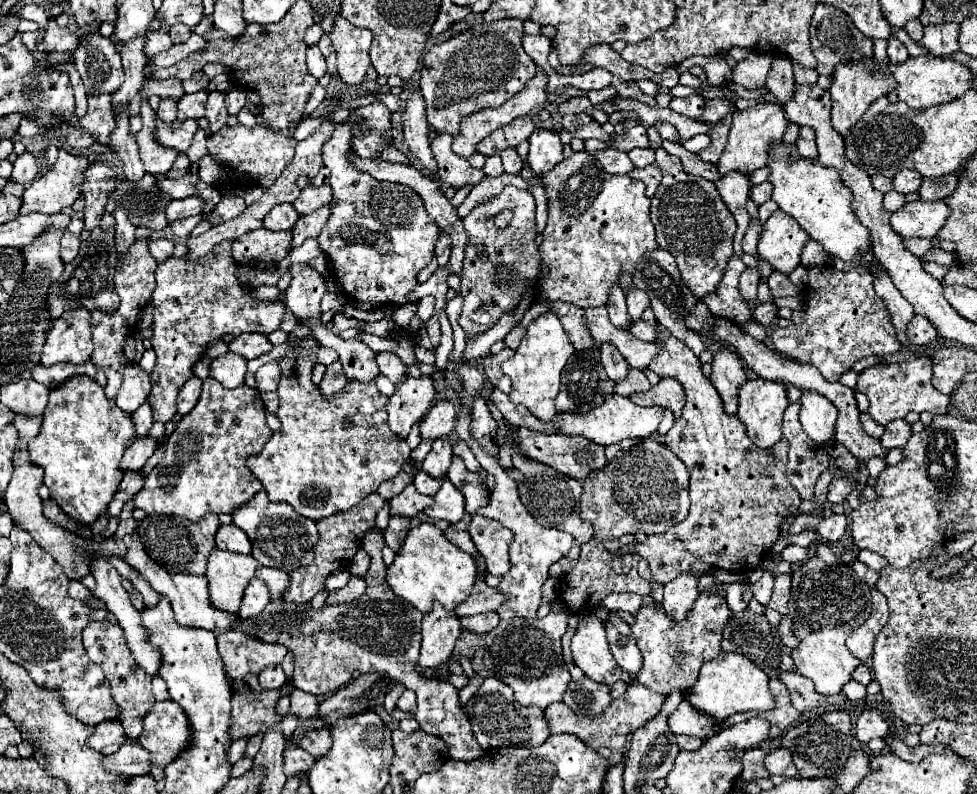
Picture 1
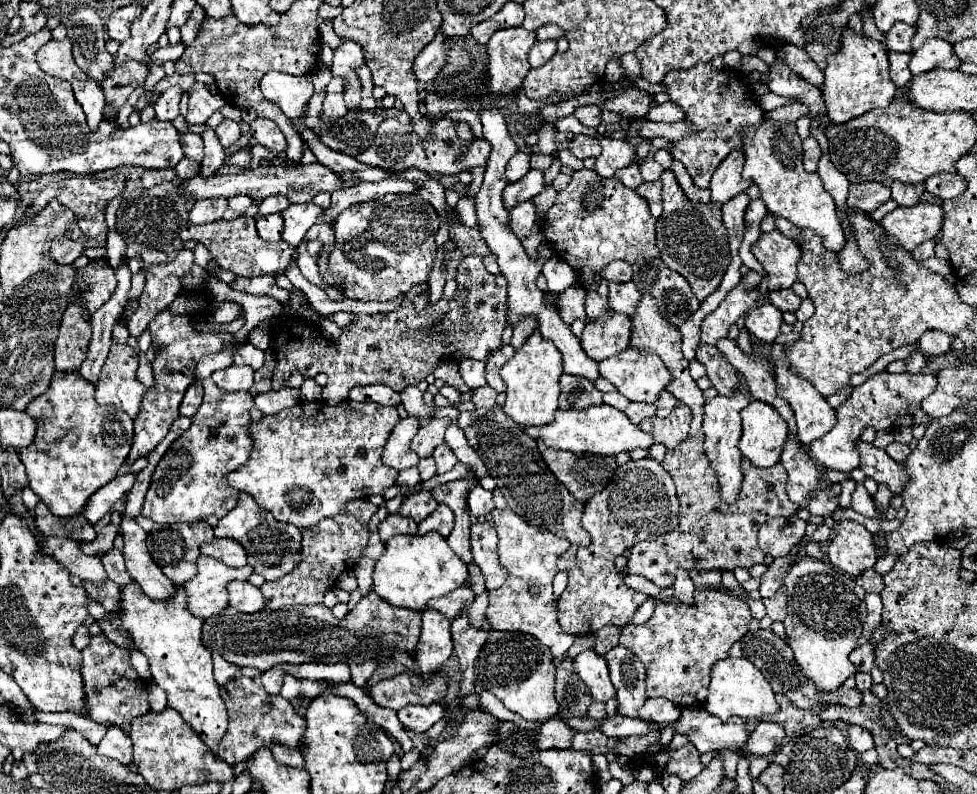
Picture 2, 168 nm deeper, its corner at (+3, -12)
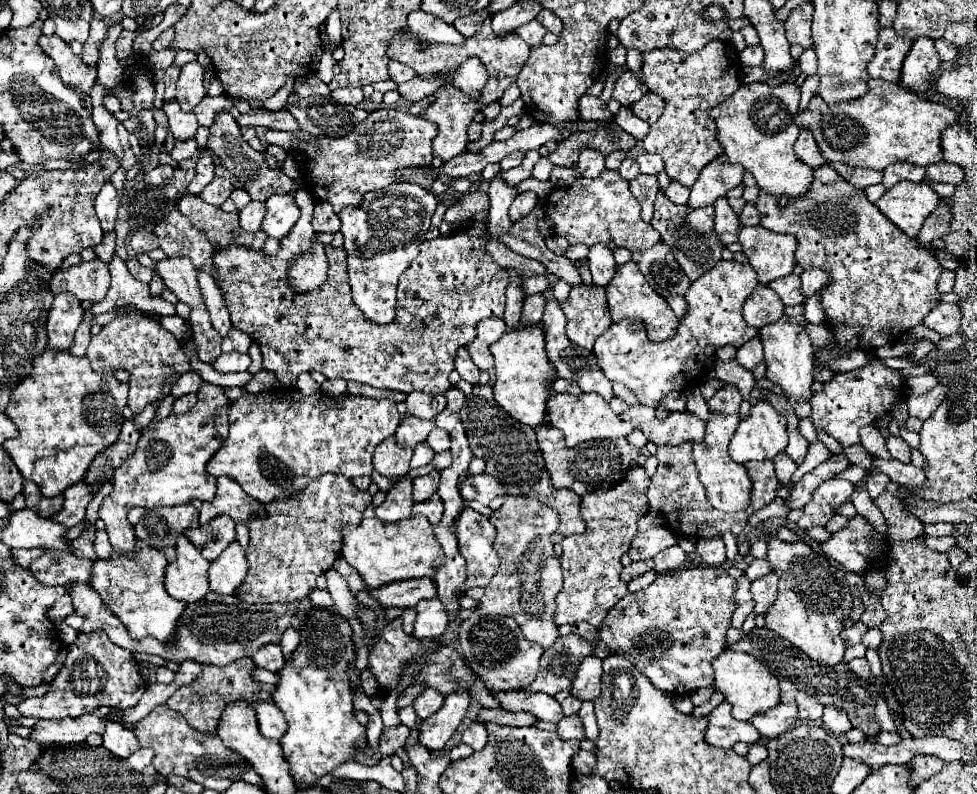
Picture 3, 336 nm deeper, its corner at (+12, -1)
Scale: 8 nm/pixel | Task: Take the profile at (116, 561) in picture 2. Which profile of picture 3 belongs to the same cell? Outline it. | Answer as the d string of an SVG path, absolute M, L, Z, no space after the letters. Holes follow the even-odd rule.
M96 531L96 539L94 539L94 551L98 559L108 559L112 555L112 545L108 541L106 531Z

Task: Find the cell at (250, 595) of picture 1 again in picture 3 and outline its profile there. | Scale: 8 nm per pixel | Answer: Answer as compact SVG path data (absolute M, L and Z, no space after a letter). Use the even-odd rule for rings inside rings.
M232 543L216 561L210 565L210 589L220 595L234 595L244 585L248 561L238 543Z

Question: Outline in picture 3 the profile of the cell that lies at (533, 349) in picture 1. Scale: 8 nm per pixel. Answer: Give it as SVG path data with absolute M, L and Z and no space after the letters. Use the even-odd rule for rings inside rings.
M530 325L506 331L496 343L490 345L490 353L496 361L496 383L492 389L498 405L504 407L516 421L524 425L542 425L546 417L546 399L550 397L550 385L556 379L556 369L546 355L542 327Z

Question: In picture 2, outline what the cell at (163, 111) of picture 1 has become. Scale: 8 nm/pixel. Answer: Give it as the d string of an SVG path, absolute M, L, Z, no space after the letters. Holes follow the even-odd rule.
M171 86L155 100L153 108L155 108L159 120L173 120L179 116L179 100L181 100L183 92L185 90L181 86Z

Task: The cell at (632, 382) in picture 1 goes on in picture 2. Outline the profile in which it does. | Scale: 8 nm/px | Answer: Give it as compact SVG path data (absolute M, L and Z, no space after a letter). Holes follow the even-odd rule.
M631 402L629 408L625 410L625 414L627 414L627 418L629 418L633 424L639 426L643 420L655 416L655 406L651 406L651 404L637 404L637 402Z

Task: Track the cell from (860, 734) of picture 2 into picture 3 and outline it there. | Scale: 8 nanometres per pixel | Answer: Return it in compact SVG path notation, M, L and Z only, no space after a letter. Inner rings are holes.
M824 707L824 727L830 729L834 735L846 735L852 729L852 723L846 715L846 711L840 711L836 707Z

